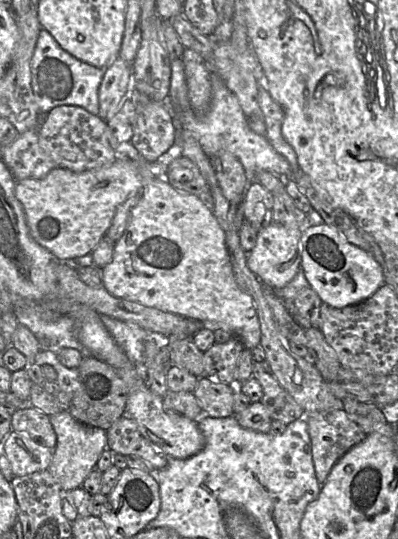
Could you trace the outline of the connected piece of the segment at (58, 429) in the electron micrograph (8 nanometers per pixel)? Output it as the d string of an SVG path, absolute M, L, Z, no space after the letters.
M67 410L50 415L49 420L56 433L57 441L48 471L60 485L62 491L67 493L81 487L91 471L96 469L98 459L107 448L106 431L78 422Z

